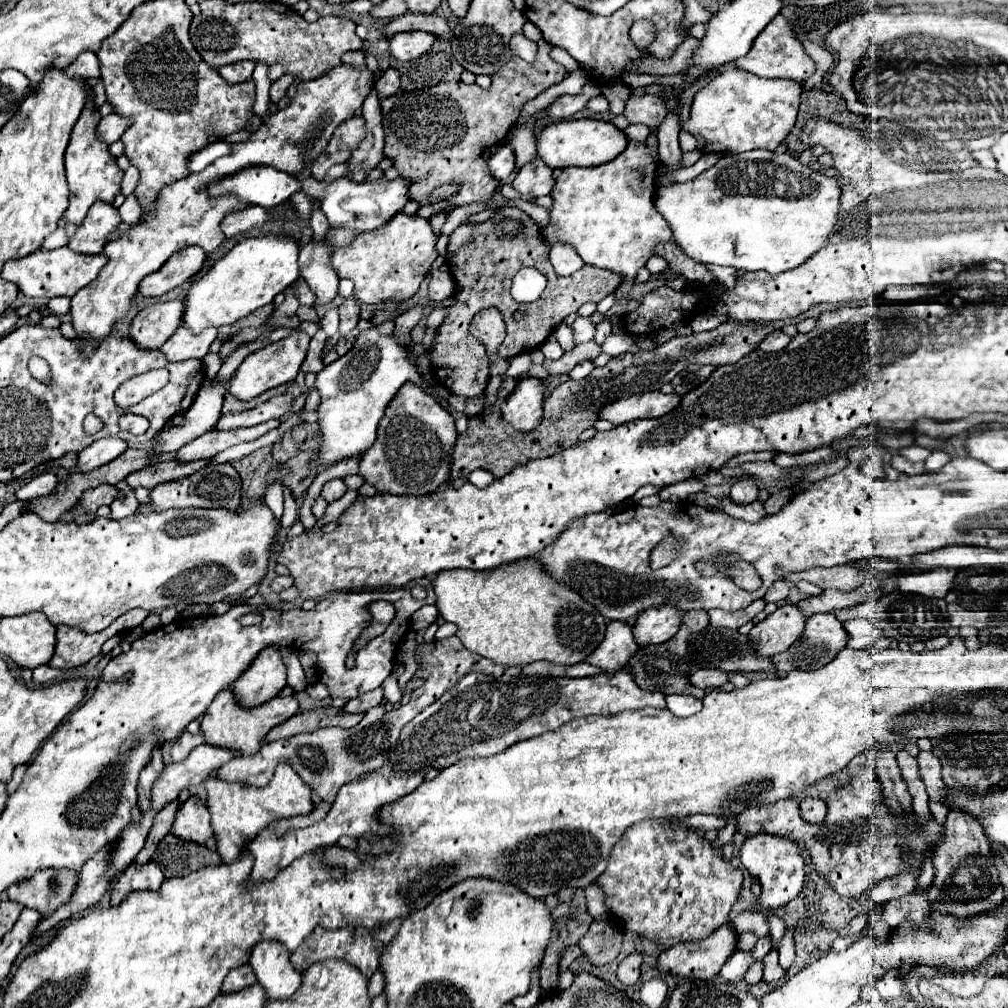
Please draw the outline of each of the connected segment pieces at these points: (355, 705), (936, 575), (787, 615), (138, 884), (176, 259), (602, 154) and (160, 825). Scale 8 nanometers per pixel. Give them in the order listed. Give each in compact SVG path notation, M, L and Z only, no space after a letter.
M378 687L378 689L374 689L374 691L366 691L366 693L360 693L360 695L354 697L354 699L348 699L342 709L344 709L346 713L364 713L364 711L368 711L370 707L380 705L382 699L384 699L384 689Z
M938 567L922 573L912 573L912 575L900 575L898 577L898 589L902 593L916 593L924 597L946 597L950 591L950 583L958 575L958 569L948 569L948 567Z
M784 603L772 615L768 615L762 623L754 625L750 631L750 639L756 645L760 655L772 657L780 651L786 651L804 631L806 617L800 613L798 605Z
M148 861L144 865L132 863L132 865L128 865L124 869L124 873L118 879L118 883L114 883L114 887L110 891L112 893L110 903L118 905L120 901L126 899L128 893L138 891L138 889L156 891L156 889L160 889L162 883L164 883L164 873L162 873L162 869L154 861Z
M184 247L182 251L174 253L158 273L152 273L140 283L140 293L146 297L164 295L166 291L194 277L204 267L204 261L206 253L200 247Z
M578 119L578 121L558 121L546 125L536 137L536 155L550 169L564 167L596 167L600 163L608 163L622 153L626 147L626 137L620 129L616 129L608 121L596 119Z
M172 801L168 805L164 805L162 811L156 813L154 817L154 825L148 833L148 839L152 839L154 843L160 843L172 829L172 821L176 819L176 813L178 813L178 807L180 807L180 801Z

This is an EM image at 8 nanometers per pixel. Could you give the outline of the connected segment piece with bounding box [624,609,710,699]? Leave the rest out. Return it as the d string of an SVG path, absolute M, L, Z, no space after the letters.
M692 609L692 611L686 611L684 617L682 617L682 625L680 625L680 631L666 643L660 643L660 645L648 645L648 647L640 647L632 659L628 661L628 665L624 667L628 673L632 673L634 681L638 683L640 689L644 691L660 691L664 695L670 695L670 693L684 693L684 695L692 695L692 697L698 697L702 699L704 697L704 691L694 687L690 683L690 673L692 673L692 663L688 663L688 637L704 627L708 627L708 613L702 609Z

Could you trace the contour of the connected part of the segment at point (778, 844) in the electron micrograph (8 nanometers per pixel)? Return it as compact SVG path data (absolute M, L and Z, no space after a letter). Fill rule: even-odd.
M768 833L746 837L740 849L740 861L748 869L748 873L752 877L758 877L758 881L762 883L762 895L758 897L758 905L764 911L784 907L794 897L798 897L798 893L806 885L806 875L808 875L806 861L800 845L792 839L786 839L780 835L768 835Z

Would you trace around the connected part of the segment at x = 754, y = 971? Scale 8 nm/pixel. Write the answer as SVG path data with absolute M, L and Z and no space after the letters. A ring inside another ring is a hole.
M756 961L756 963L748 969L748 973L744 975L744 979L746 979L746 983L750 983L750 985L760 983L760 981L762 981L762 961Z

